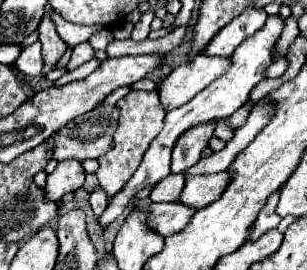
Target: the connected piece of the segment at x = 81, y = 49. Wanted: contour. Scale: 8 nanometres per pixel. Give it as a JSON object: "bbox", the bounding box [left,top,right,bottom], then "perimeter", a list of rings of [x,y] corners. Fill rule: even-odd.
{"bbox":[68,42,94,70],"perimeter":[[[82,42],[82,44],[78,44],[74,50],[72,50],[72,56],[70,56],[70,62],[68,62],[68,70],[74,70],[74,68],[78,68],[80,64],[84,64],[84,62],[88,62],[90,58],[94,58],[94,50],[92,50],[92,46],[88,44],[88,42]]]}

